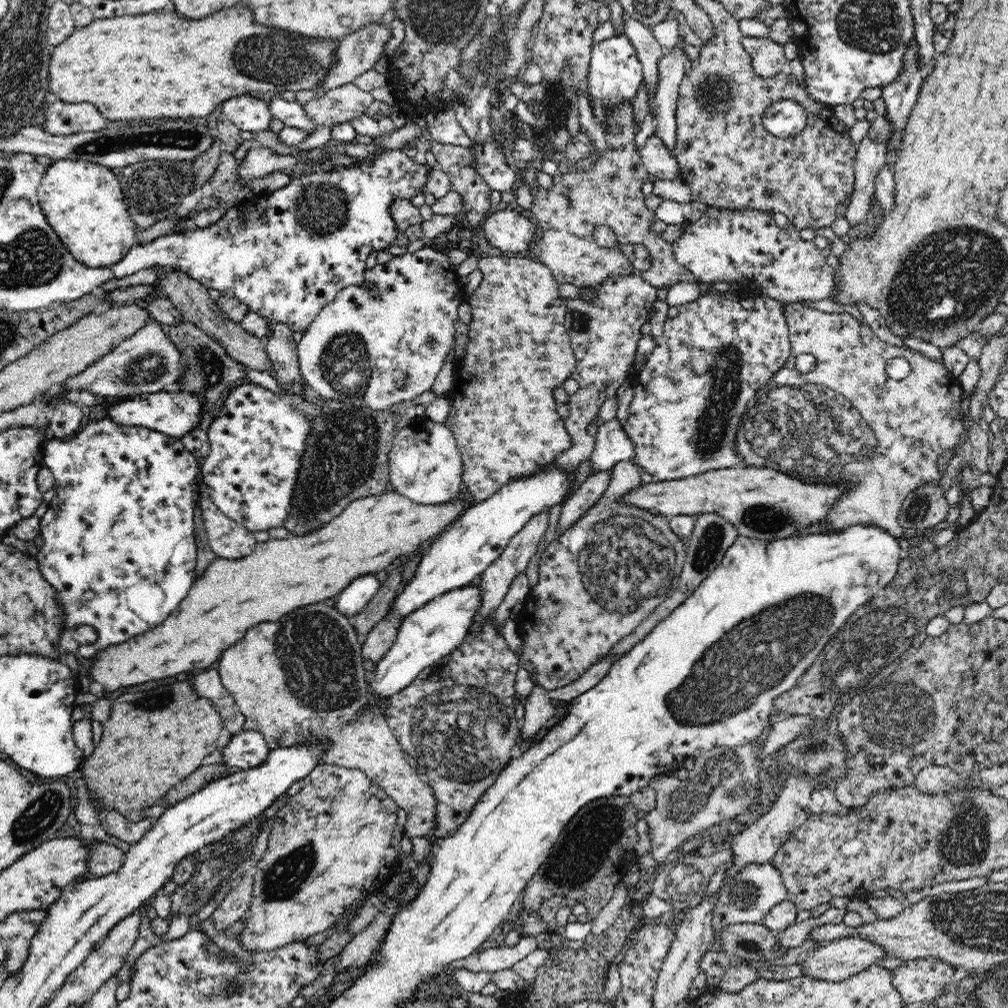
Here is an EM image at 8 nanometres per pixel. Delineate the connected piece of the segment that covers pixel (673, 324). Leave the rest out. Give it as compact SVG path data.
M734 292L731 295L728 293L703 294L700 295L694 302L686 303L678 307L679 313L674 318L668 318L664 322L662 335L656 340L656 348L647 355L646 364L643 369L638 372L638 384L634 390L636 395L630 402L628 410L628 418L623 425L623 429L633 442L635 452L635 462L643 472L652 475L656 480L678 480L680 478L688 478L696 476L703 472L716 471L720 468L732 468L742 465L742 457L736 451L736 436L742 422L745 408L748 402L754 401L756 393L782 368L784 362L790 358L791 342L790 332L784 317L784 306L780 300L773 299L766 294L760 296L746 297L741 293Z

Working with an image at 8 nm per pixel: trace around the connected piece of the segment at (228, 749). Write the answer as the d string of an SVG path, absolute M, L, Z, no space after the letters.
M244 730L232 735L228 745L222 750L222 756L225 764L235 768L235 771L244 772L266 761L270 752L261 732Z

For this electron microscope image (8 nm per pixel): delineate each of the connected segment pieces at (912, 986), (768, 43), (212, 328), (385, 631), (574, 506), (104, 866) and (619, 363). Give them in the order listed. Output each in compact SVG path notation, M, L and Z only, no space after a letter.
M920 957L904 961L893 970L892 984L901 994L904 1005L932 1001L947 984L960 974L958 968L937 959Z
M743 36L742 46L752 57L752 69L760 77L773 77L786 69L784 46L768 37Z
M160 268L164 268L164 276L158 278L156 282L159 285L160 292L172 301L184 320L190 321L192 325L196 325L210 338L217 340L234 360L244 363L248 368L257 371L273 369L272 361L265 349L264 340L252 336L244 330L242 325L228 319L226 314L222 314L218 303L208 295L207 287L180 270Z
M384 619L378 622L378 625L374 626L366 636L364 644L361 645L363 658L375 663L380 662L392 649L397 640L397 634L398 629L389 620Z
M611 470L591 473L577 490L564 502L558 526L560 530L570 528L601 497L611 477Z
M105 841L88 843L87 872L89 877L105 876L116 872L125 861L125 852Z
M610 276L599 285L588 287L593 287L595 290L595 299L591 303L586 304L584 297L578 296L575 299L565 299L567 313L563 325L567 328L567 335L570 337L571 347L576 355L576 368L571 378L574 378L579 384L579 389L570 396L567 402L570 416L565 421L565 429L571 436L572 446L564 449L552 460L557 468L565 470L565 472L575 472L578 466L592 454L595 437L588 435L586 428L590 422L598 419L600 406L608 398L616 396L618 388L628 381L630 367L635 363L638 342L643 337L640 328L646 324L646 320L649 320L648 312L657 299L656 291L658 290L658 287L650 285L640 276Z

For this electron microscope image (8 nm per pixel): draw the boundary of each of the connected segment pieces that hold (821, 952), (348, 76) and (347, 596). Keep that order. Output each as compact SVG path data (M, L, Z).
M844 937L818 945L812 954L802 955L797 962L801 964L806 976L840 982L871 967L886 956L877 944L869 940Z
M369 24L340 38L336 46L334 66L326 78L318 84L324 92L328 89L352 83L353 80L372 69L384 55L384 44L390 40L390 26Z
M375 574L356 577L343 592L337 595L334 607L347 617L358 616L379 588L380 582Z

